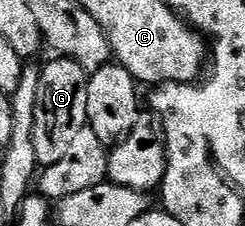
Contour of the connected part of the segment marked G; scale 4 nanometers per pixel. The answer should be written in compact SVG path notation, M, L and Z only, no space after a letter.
M60 56L40 67L41 79L35 100L35 156L38 167L57 163L66 152L74 137L87 124L87 84L89 74L75 60Z

